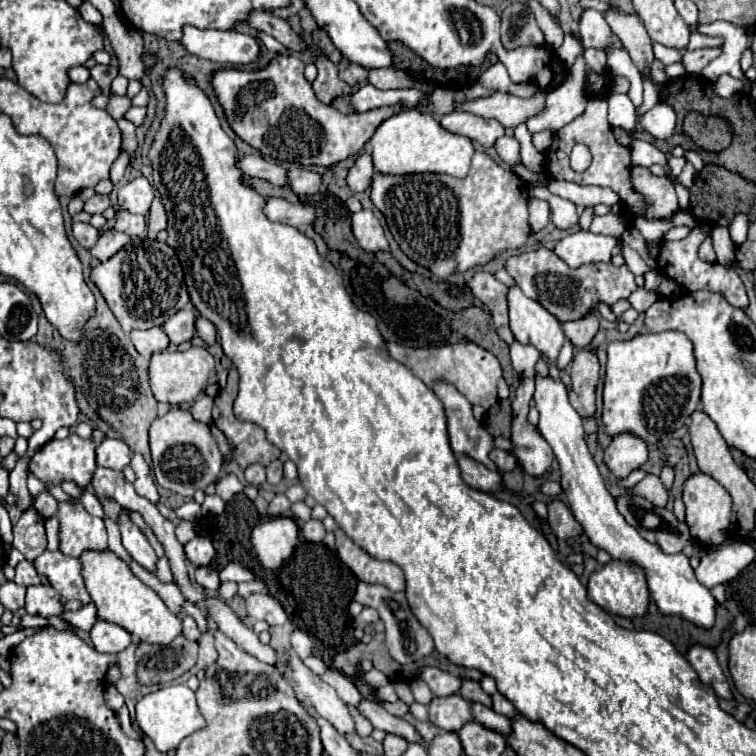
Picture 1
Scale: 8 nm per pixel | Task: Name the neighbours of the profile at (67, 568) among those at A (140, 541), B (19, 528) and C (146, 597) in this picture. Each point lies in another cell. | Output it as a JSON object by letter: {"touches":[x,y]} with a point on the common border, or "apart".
{"A":"apart","B":{"touches":[39,554]},"C":{"touches":[83,581]}}

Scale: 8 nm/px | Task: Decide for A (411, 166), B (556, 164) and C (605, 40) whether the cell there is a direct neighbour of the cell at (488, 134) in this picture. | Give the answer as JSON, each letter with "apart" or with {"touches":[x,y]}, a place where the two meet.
{"A":{"touches":[454,132]},"B":"apart","C":"apart"}

